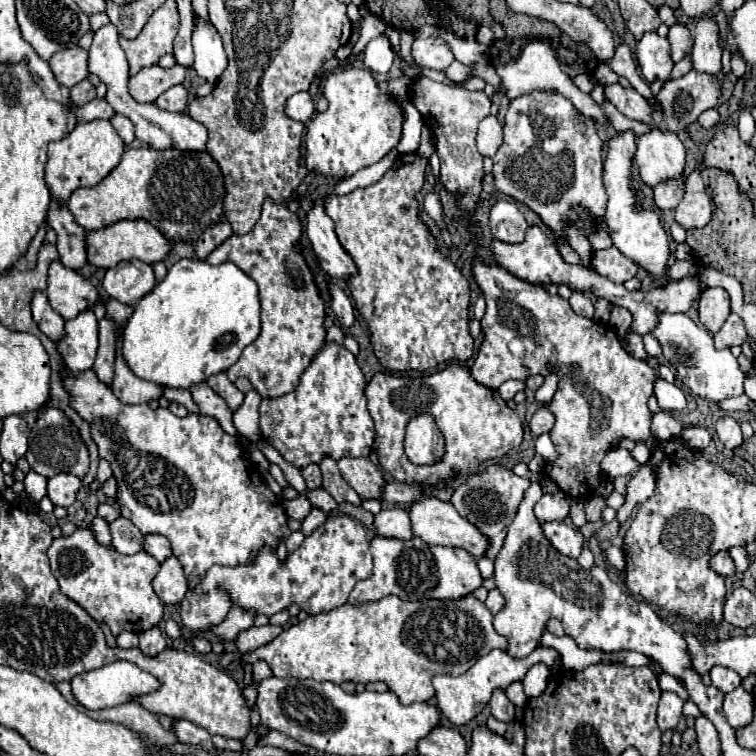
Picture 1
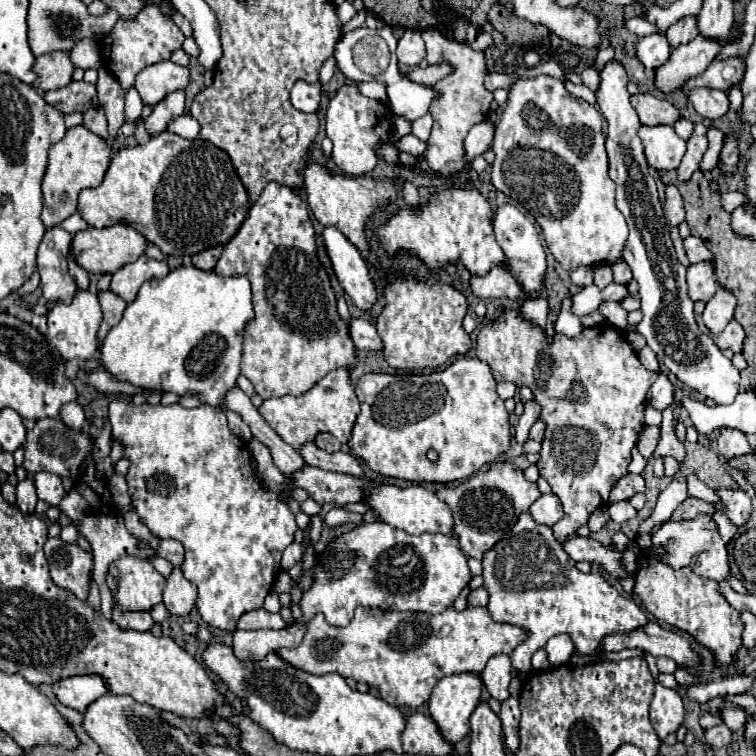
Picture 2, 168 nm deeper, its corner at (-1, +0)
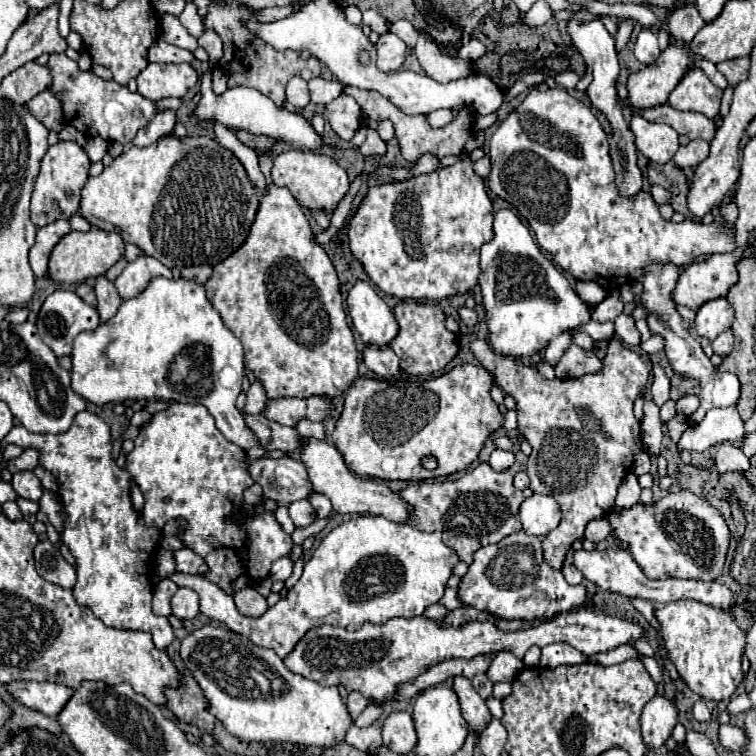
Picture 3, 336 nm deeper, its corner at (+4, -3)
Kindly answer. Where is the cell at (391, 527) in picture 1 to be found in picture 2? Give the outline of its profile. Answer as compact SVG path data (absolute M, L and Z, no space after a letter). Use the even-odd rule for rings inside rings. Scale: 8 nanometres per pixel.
M334 507L325 516L324 523L331 528L336 528L347 523L362 522L362 515L354 512L349 512L343 508Z

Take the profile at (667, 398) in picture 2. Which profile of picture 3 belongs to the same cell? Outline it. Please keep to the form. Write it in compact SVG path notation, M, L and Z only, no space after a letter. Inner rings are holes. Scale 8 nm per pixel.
M645 401L643 407L643 419L641 419L641 441L643 449L649 455L660 453L661 441L663 438L661 417L659 417L659 407L653 401Z

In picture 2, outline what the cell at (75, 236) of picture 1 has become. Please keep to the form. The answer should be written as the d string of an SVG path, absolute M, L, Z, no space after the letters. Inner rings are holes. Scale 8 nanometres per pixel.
M68 252L68 270L70 270L70 276L76 280L78 288L80 288L80 290L86 290L86 288L88 288L88 272L86 272L82 266L76 264L72 252Z

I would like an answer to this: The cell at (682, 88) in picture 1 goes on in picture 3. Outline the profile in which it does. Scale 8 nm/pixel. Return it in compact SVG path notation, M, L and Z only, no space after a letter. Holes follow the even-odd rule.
M741 57L741 59L731 59L731 61L723 61L717 65L717 69L727 77L727 81L731 85L741 83L743 79L749 77L749 57Z

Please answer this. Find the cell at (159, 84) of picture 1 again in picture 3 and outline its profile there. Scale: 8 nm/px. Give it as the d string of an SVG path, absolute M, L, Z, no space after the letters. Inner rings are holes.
M149 63L137 77L139 91L147 99L183 97L197 83L197 71L189 63Z

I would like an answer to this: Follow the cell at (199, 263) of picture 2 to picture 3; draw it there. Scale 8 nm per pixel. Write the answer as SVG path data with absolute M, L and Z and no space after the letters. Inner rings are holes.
M199 265L199 267L187 267L181 271L181 277L187 281L195 281L199 285L205 285L211 277L211 267L209 265Z

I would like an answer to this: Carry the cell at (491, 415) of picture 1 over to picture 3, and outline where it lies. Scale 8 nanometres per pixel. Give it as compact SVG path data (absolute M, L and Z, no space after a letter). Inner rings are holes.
M471 363L457 365L449 373L427 381L403 381L403 379L385 381L385 379L359 377L345 393L343 411L335 423L331 441L345 459L349 471L359 477L423 481L423 479L463 471L477 459L483 443L503 423L503 415L499 413L497 403L489 395L491 385L493 385L493 375L485 367ZM423 457L435 457L437 467L425 469L421 465Z

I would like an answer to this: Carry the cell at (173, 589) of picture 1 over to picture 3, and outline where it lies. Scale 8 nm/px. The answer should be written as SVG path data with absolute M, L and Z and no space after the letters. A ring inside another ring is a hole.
M181 587L171 599L171 609L181 621L195 619L199 615L199 595L193 589Z

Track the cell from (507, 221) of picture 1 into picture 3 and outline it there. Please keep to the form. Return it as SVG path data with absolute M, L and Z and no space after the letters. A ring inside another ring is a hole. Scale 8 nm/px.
M497 211L493 229L495 237L481 247L479 275L483 307L487 313L487 341L499 355L529 359L563 331L587 323L591 319L591 305L577 297L567 277L539 249L529 229L513 211Z

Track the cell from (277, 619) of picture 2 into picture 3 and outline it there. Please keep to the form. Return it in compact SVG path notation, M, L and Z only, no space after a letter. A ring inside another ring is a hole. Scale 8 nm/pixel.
M253 587L239 589L237 593L233 593L233 599L237 603L237 609L245 611L245 615L261 615L261 611L265 611L267 607L265 597L259 595Z

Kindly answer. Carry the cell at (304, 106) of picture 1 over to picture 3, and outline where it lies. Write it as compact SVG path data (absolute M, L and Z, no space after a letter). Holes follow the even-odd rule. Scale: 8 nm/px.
M293 77L287 83L287 103L297 107L297 109L303 109L309 103L309 89L307 89L307 81L305 79Z

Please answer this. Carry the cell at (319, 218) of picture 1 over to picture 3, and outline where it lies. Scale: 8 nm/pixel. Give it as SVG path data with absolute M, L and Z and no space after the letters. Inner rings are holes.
M357 281L347 297L349 315L361 341L369 347L389 347L399 335L399 323L373 285Z

